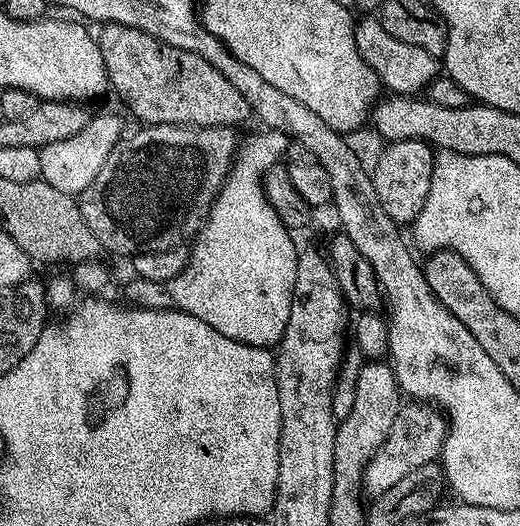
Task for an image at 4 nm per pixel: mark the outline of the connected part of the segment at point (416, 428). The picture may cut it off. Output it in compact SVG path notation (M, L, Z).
M417 401L402 406L401 412L395 417L395 425L391 429L387 441L383 441L383 445L365 470L364 494L376 497L387 493L392 487L399 485L399 481L403 481L403 477L407 477L407 473L415 473L415 469L434 462L440 456L446 434L446 416L436 406L422 405Z

